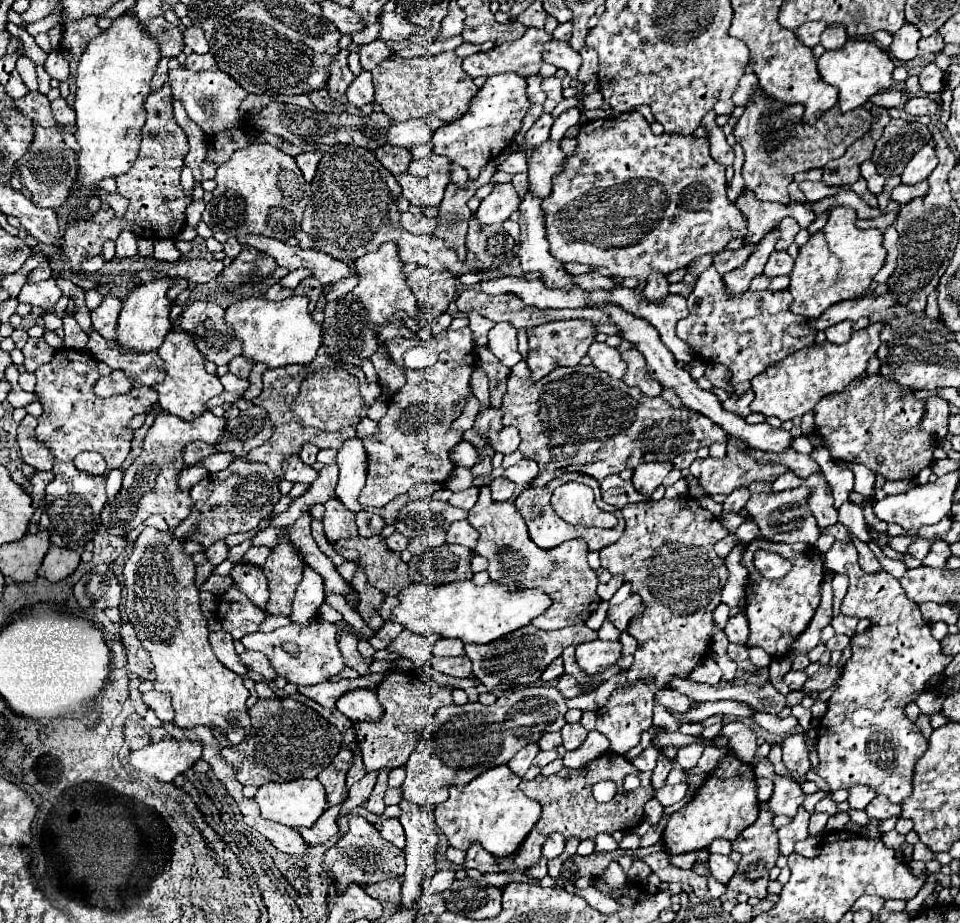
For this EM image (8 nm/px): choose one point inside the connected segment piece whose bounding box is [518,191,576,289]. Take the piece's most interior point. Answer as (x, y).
(534, 255)

